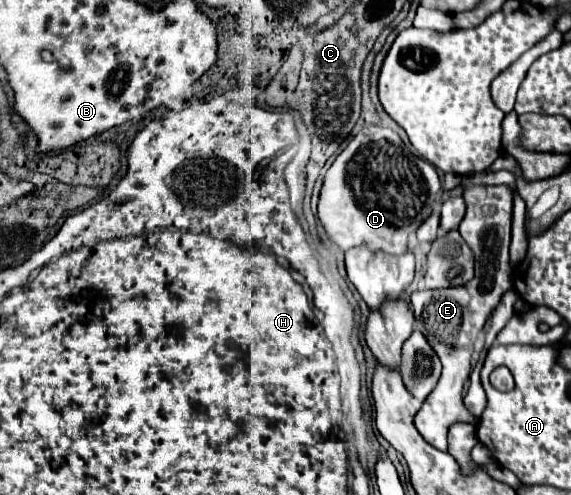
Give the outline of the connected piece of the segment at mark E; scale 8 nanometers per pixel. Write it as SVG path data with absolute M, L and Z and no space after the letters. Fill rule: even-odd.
M475 186L463 192L467 214L459 226L465 242L475 248L475 278L463 286L419 290L411 294L411 304L419 320L419 330L431 342L443 364L443 374L427 396L425 404L415 416L415 428L433 448L447 452L447 434L453 422L473 422L473 414L463 404L463 384L471 374L473 342L483 330L491 310L499 304L501 296L513 288L513 269L509 262L511 240L513 188L501 186Z

